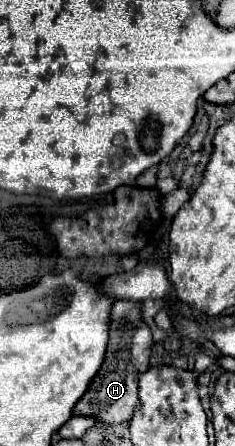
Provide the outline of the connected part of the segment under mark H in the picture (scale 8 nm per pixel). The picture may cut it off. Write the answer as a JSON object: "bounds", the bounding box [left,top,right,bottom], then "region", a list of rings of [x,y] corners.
{"bounds":[74,300,152,424],"region":[[[118,300],[112,306],[112,318],[114,318],[114,326],[110,330],[110,346],[108,346],[106,362],[102,364],[102,370],[98,372],[94,384],[90,384],[90,390],[76,404],[74,414],[100,418],[102,422],[108,422],[108,424],[120,424],[120,422],[130,420],[134,410],[140,406],[138,378],[150,366],[152,332],[146,326],[146,322],[142,320],[140,302]]]}

